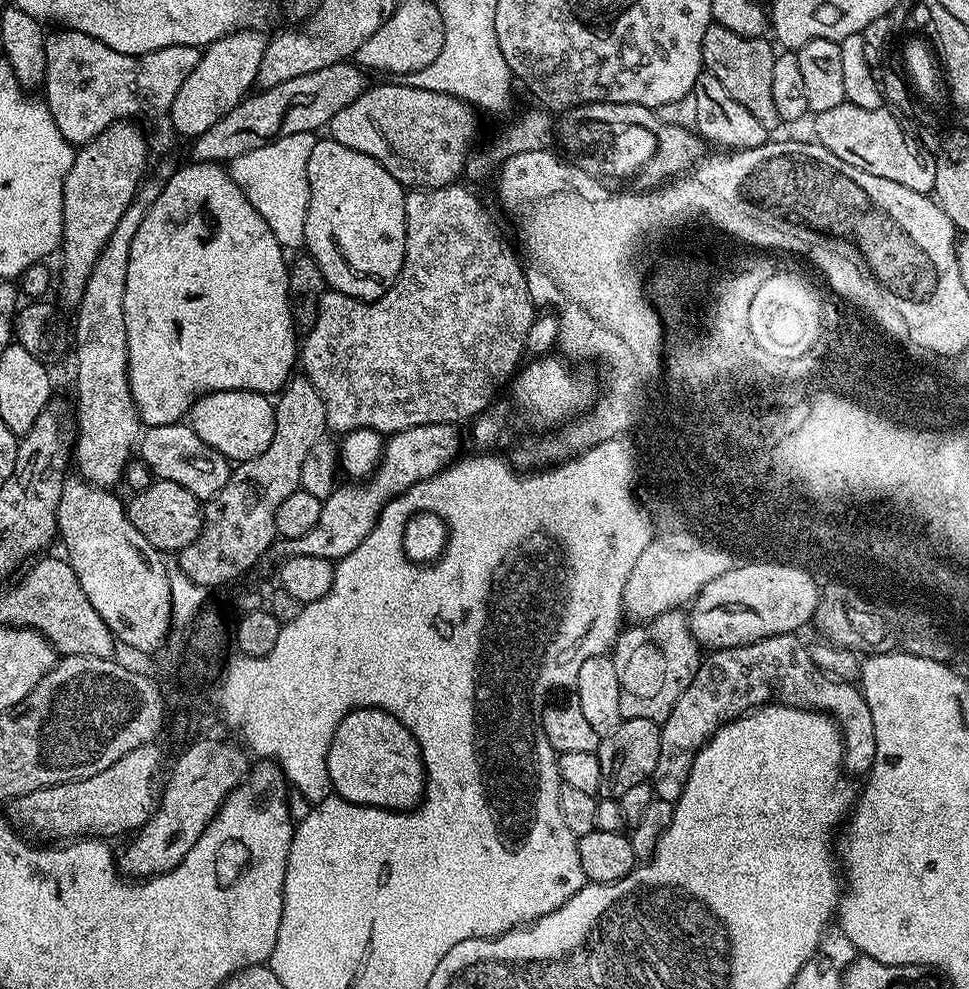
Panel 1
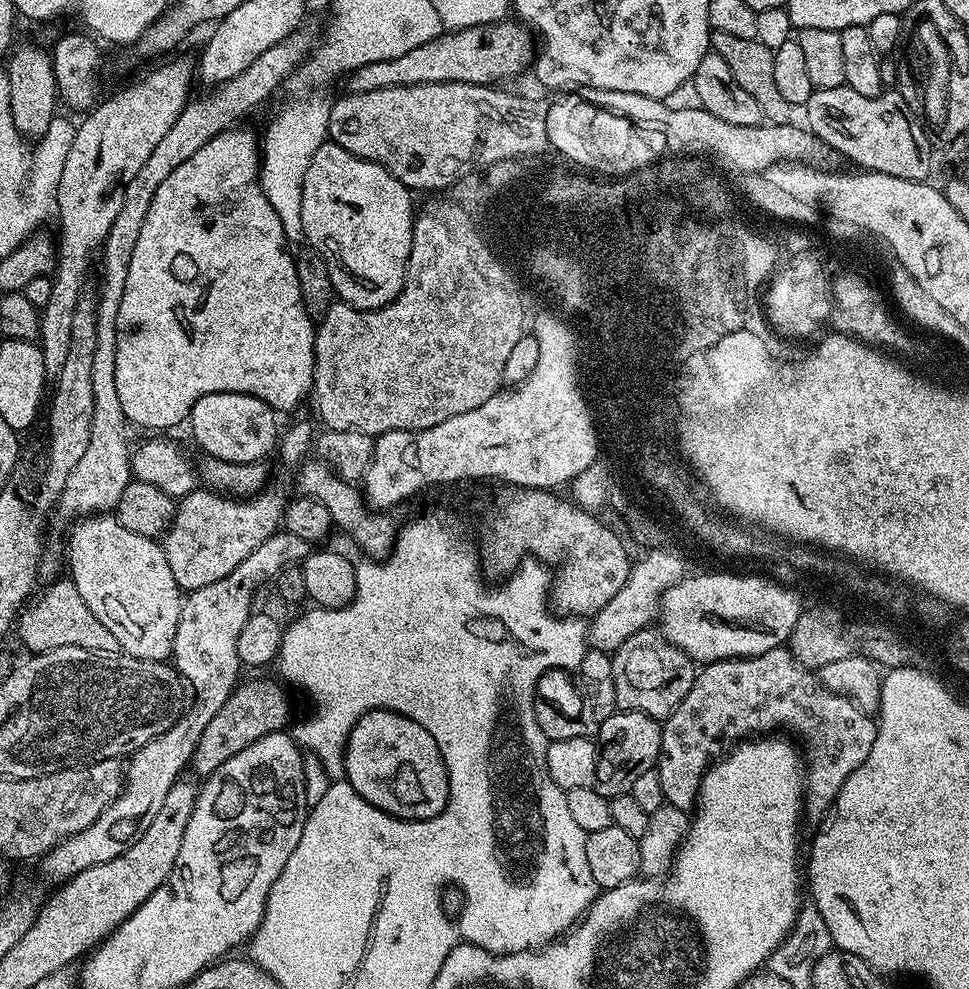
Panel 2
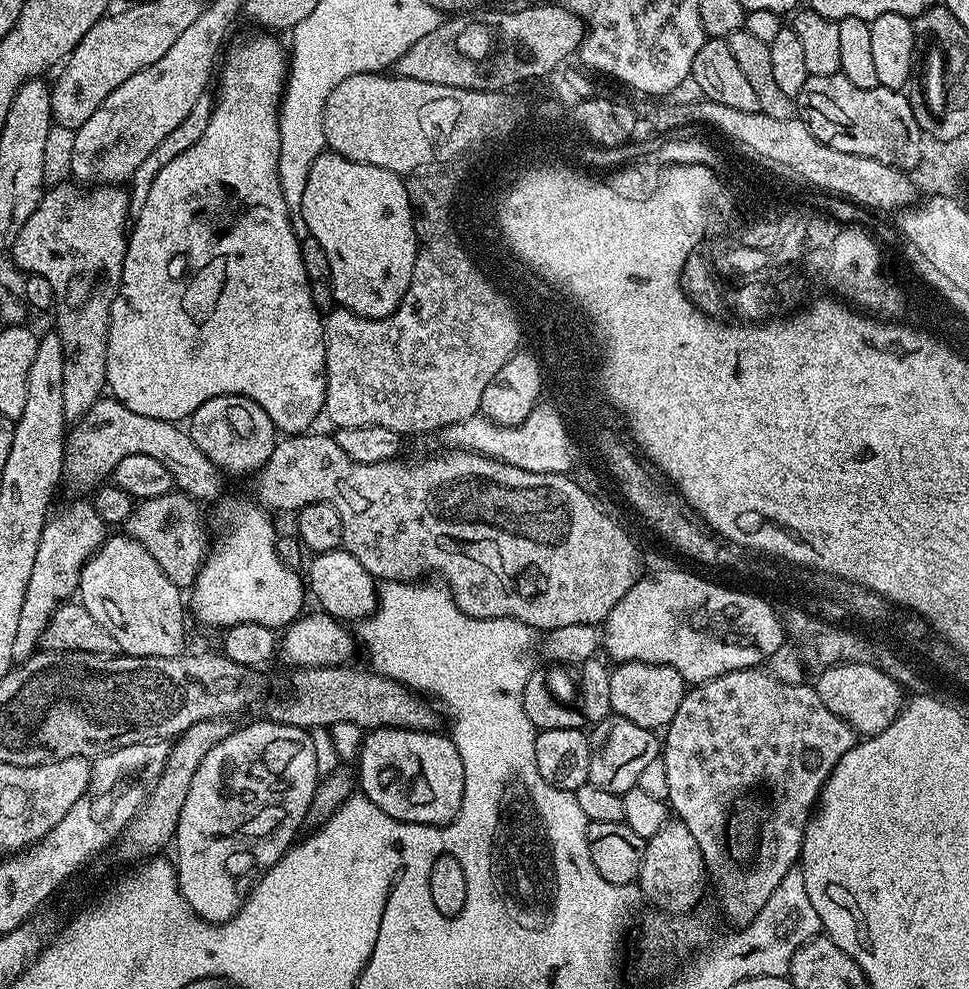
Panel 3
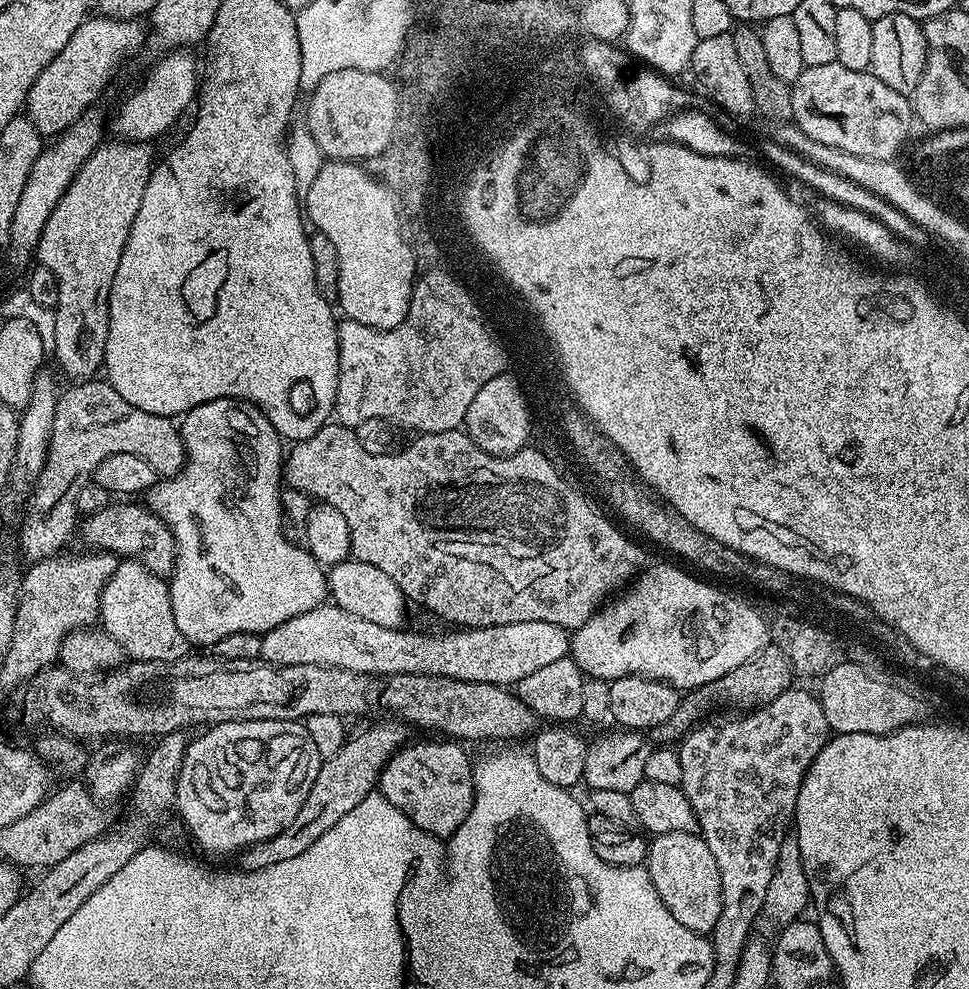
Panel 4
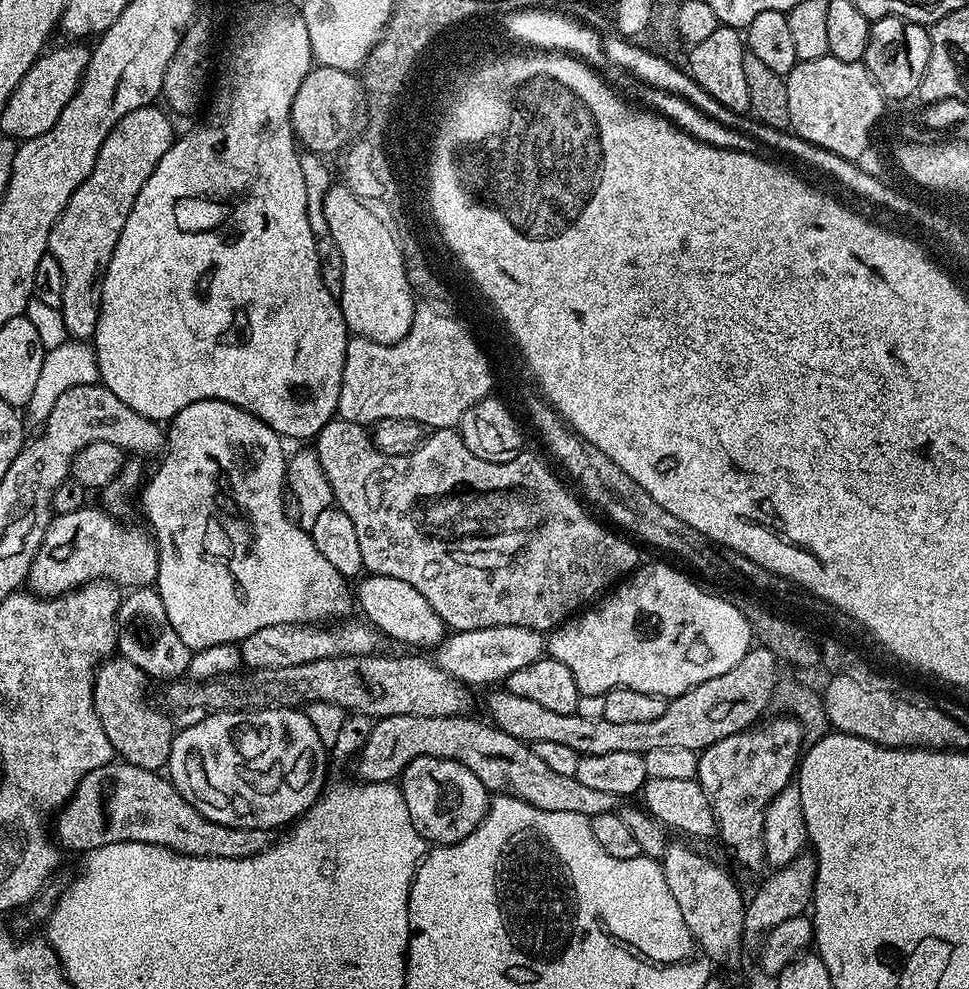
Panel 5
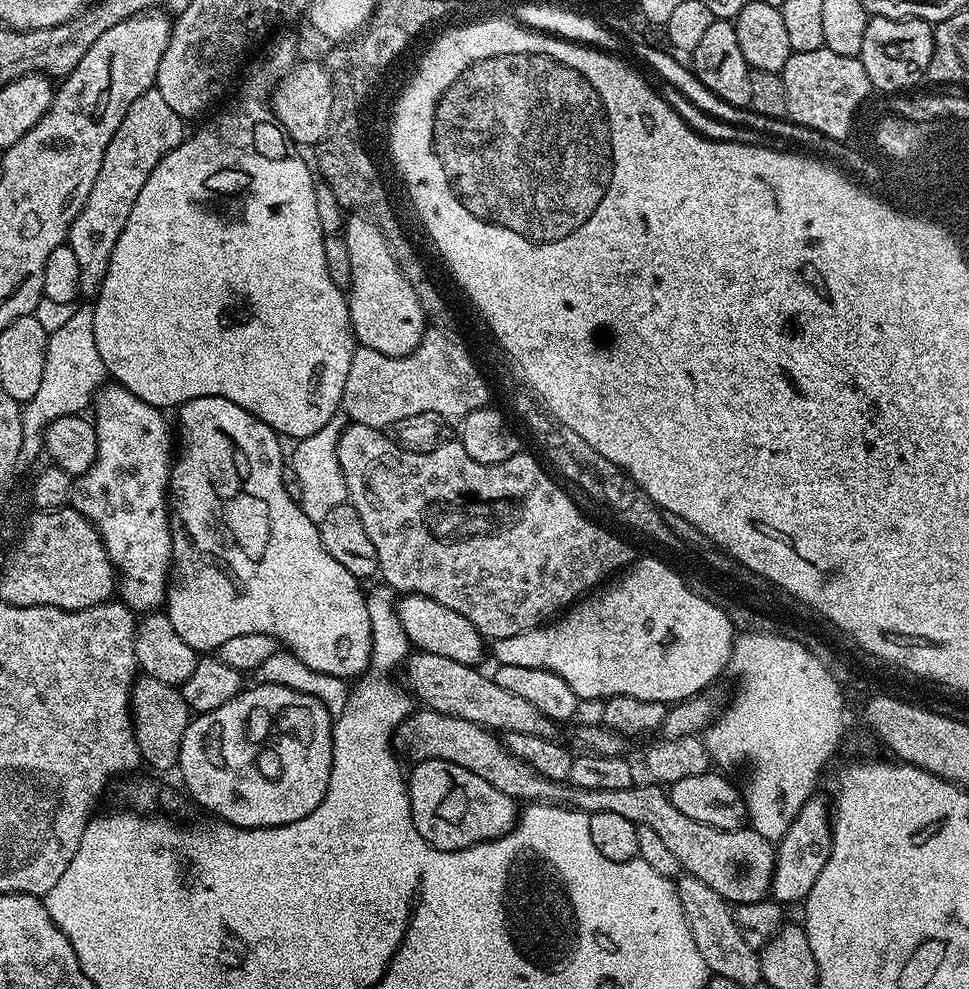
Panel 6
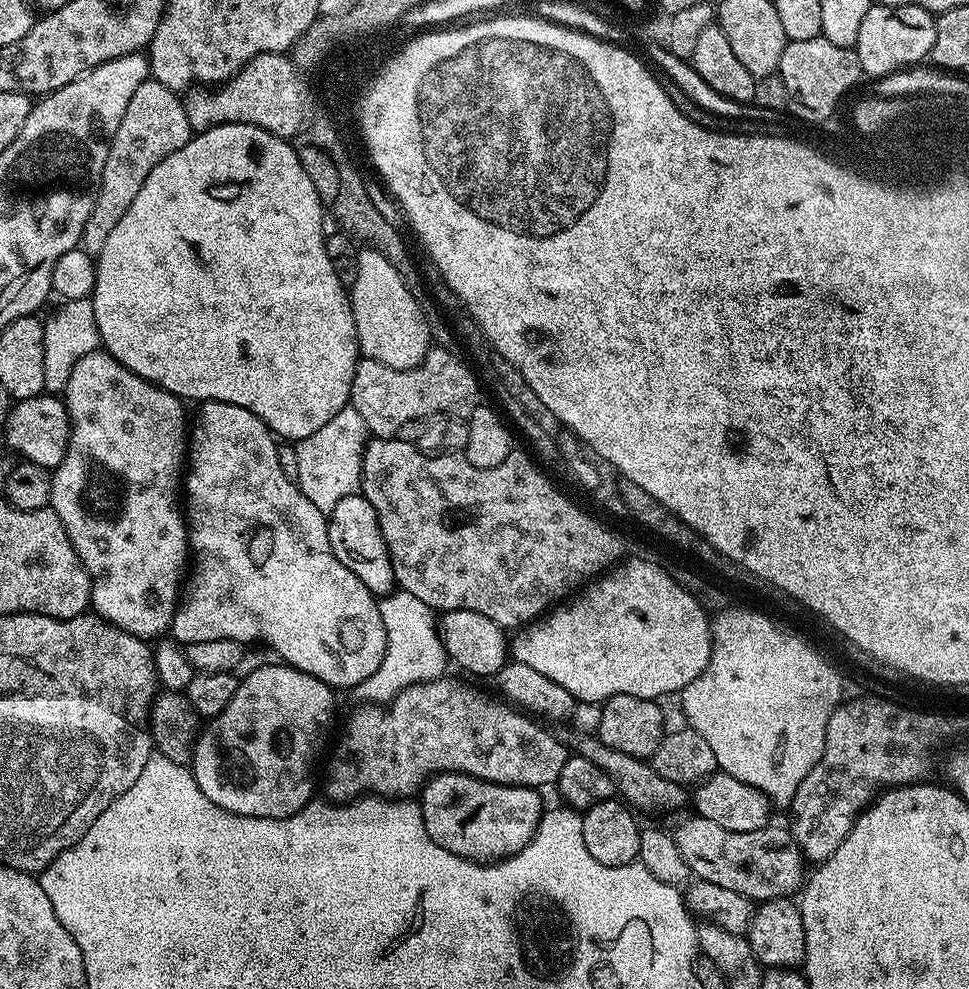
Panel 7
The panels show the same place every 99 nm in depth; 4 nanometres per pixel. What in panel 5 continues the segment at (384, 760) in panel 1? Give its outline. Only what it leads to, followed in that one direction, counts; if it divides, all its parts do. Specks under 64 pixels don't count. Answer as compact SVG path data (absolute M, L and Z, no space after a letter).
M414 758L410 766L398 777L400 792L410 810L414 830L436 846L457 844L479 826L488 813L490 793L487 788L462 766L453 760L442 758Z

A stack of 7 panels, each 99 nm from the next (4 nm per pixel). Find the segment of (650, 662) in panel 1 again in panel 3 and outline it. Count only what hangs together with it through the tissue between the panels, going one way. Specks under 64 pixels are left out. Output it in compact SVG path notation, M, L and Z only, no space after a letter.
M625 660L617 663L610 671L610 706L615 715L630 718L637 726L663 730L678 714L686 691L686 681L674 666L651 664L641 660Z

